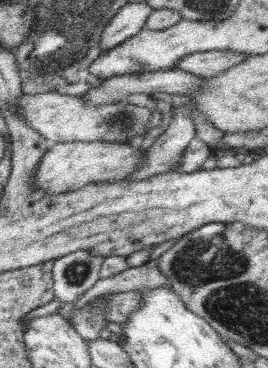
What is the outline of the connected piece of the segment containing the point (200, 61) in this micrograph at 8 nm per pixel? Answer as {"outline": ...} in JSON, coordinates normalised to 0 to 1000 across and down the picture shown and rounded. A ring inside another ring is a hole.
{"outline":[[[795,136],[769,144],[731,141],[683,152],[649,188],[709,198],[746,212],[791,212],[914,160],[903,144],[854,136]]]}

